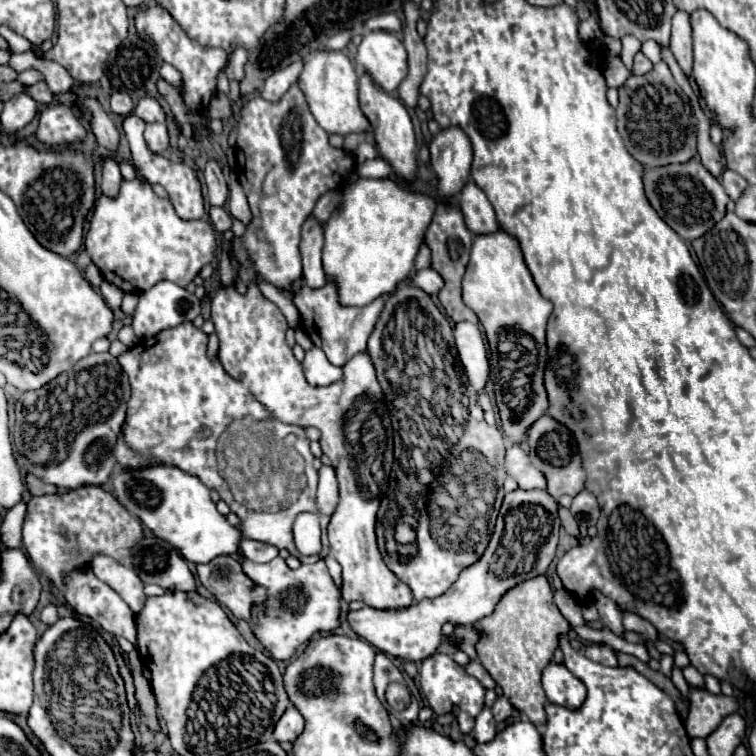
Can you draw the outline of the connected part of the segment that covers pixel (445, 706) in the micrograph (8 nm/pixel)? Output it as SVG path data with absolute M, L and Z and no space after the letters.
M432 655L428 659L424 659L422 667L420 667L420 687L422 687L422 695L426 697L428 705L432 707L432 711L436 715L444 715L450 713L452 707L458 707L458 727L462 733L470 733L474 727L474 719L476 715L482 711L484 707L484 695L486 689L482 687L482 683L468 675L464 667L460 667L458 663L454 663L454 659L450 655Z

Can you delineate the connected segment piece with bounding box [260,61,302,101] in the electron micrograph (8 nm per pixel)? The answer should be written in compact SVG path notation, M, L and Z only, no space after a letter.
M300 61L294 63L294 65L288 65L286 69L280 69L278 73L272 73L266 83L264 83L264 89L262 89L262 97L266 101L278 101L288 89L292 83L296 83L298 79L298 73L302 71L302 65Z

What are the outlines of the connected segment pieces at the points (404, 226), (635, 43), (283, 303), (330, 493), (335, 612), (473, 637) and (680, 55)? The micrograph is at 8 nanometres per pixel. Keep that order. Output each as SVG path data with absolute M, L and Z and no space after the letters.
M358 179L342 191L342 201L324 223L322 267L326 279L338 287L344 307L364 307L392 293L414 267L420 241L432 221L436 201L422 193L406 191L394 179Z
M622 37L620 39L622 43L622 53L620 53L620 59L624 61L624 65L632 72L632 66L634 61L634 55L640 51L640 41L636 37Z
M260 281L258 287L260 287L260 291L262 291L262 294L267 299L277 305L286 318L286 321L288 321L288 325L294 329L298 329L300 327L301 318L297 308L291 300L291 297L279 289L274 289L270 283L264 283L264 281Z
M322 465L320 467L320 479L318 479L318 495L316 495L316 503L322 515L330 515L334 513L336 505L338 505L338 481L336 481L336 473L330 465Z
M242 557L240 563L246 577L254 585L266 589L266 599L252 607L248 623L272 659L288 661L300 645L312 639L314 633L334 631L340 627L340 591L322 559L314 565L302 565L298 569L290 569L282 557L276 557L270 563L254 563Z
M456 625L452 637L454 637L454 645L460 651L470 655L472 661L476 659L476 647L474 645L480 639L480 631L476 627L472 627L472 625Z
M676 11L672 19L672 39L670 49L686 75L692 73L692 27L690 27L690 13Z

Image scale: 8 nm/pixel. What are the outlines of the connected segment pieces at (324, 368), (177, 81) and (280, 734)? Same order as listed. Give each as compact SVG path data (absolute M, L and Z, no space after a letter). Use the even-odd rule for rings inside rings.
M312 347L310 351L306 351L302 367L308 383L314 387L326 387L342 379L342 369L330 365L326 355L318 347Z
M164 63L164 65L162 65L162 69L160 69L160 75L162 75L162 79L164 79L164 81L168 81L170 85L174 85L176 89L182 89L182 75L180 75L180 71L178 71L178 69L174 69L172 65Z
M290 705L284 711L284 715L280 717L280 721L276 723L276 727L274 727L274 739L278 743L294 741L302 731L304 731L304 717L298 713L296 707Z

